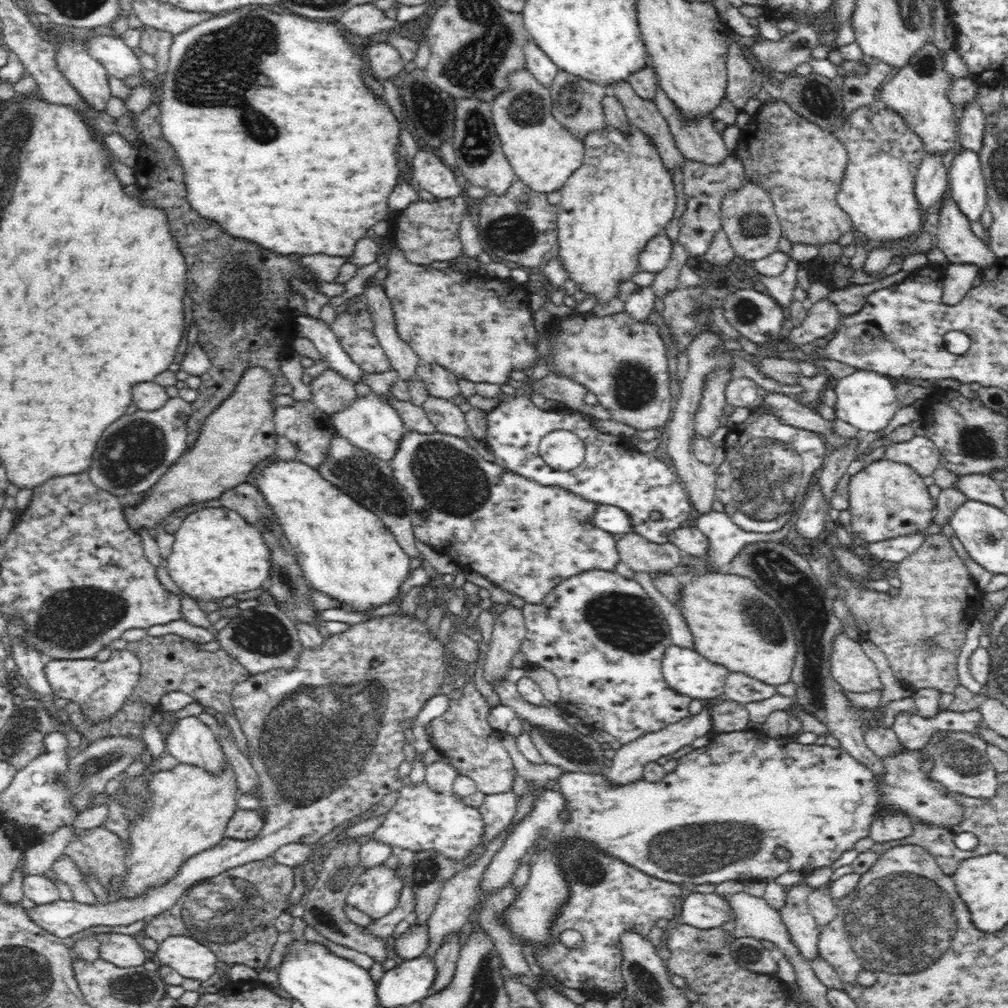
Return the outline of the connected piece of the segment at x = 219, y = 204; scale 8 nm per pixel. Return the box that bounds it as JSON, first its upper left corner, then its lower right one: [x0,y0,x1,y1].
[159,7,400,258]

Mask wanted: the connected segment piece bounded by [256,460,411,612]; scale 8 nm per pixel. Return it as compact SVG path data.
M280 460L265 467L256 476L256 487L272 507L284 536L296 552L296 560L307 580L316 591L339 600L352 612L368 612L388 604L398 596L402 582L410 573L410 555L399 545L394 533L376 513L358 504L351 496L330 484L320 473L299 460Z

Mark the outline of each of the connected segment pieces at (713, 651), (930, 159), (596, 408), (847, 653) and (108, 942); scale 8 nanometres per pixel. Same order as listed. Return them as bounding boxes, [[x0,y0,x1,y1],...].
[[678,570,797,687],[914,155,948,218],[532,376,611,420],[830,633,883,693],[96,933,150,968]]

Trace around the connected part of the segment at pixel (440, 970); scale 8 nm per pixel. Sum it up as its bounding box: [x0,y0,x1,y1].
[430,933,461,993]

